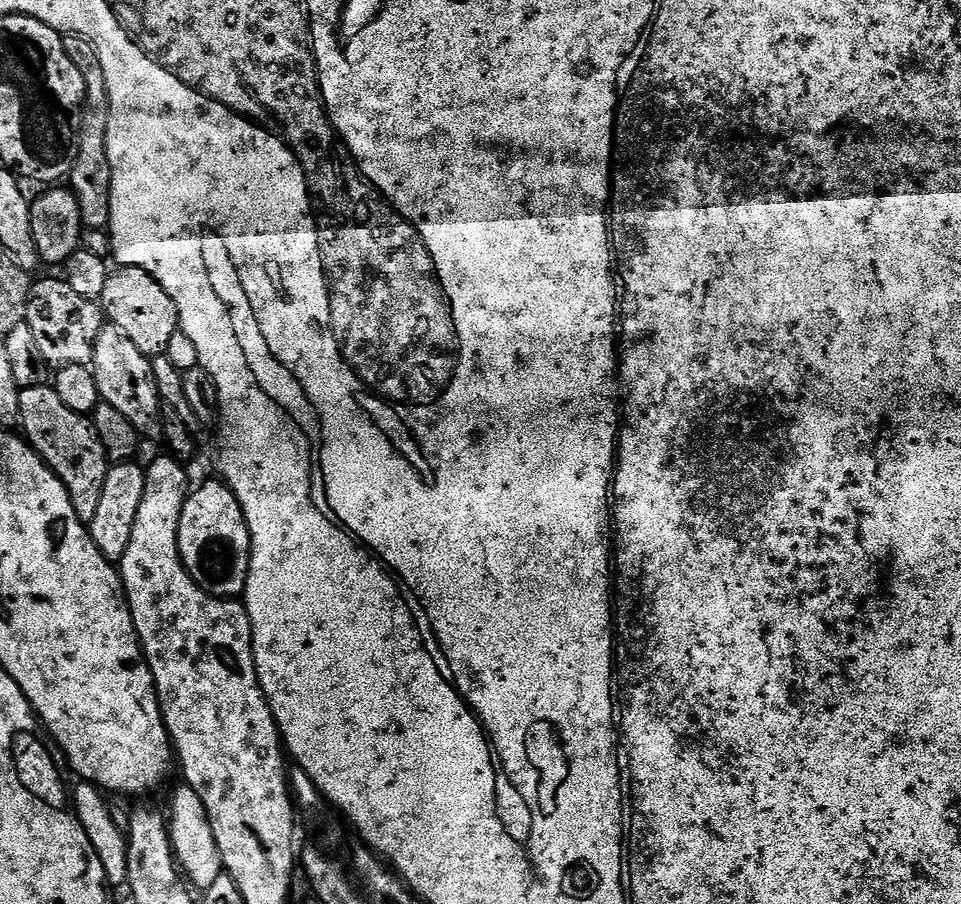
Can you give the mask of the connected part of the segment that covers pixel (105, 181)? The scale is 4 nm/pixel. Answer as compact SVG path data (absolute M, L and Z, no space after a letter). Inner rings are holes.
M64 36L64 49L70 54L70 62L82 74L86 82L84 99L84 117L80 127L80 141L76 144L76 160L72 163L70 173L70 190L78 198L80 223L84 228L107 229L110 218L110 188L112 170L110 158L106 156L106 126L110 122L110 106L106 90L106 74L102 74L102 62L98 62L98 50L86 38L81 36Z

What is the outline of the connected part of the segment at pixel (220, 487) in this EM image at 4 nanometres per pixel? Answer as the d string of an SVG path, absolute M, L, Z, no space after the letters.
M219 479L208 480L205 484L200 484L191 489L188 494L188 501L182 506L182 518L178 522L178 550L182 562L186 566L186 570L190 574L190 578L194 578L194 582L202 590L206 590L211 596L220 596L224 600L231 600L233 598L243 597L244 587L248 585L248 571L250 570L250 558L252 557L252 535L244 521L242 514L242 506L238 502L238 498L232 491L229 490L227 484L221 482Z

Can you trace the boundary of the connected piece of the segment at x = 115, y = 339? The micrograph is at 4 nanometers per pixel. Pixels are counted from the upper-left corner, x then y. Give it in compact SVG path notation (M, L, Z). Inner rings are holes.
M106 326L96 339L91 369L103 403L119 410L143 439L159 441L163 437L161 402L151 359L144 356L134 342L117 328Z

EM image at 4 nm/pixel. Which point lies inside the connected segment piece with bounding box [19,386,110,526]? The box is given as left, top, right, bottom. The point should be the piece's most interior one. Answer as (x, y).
(69, 445)

